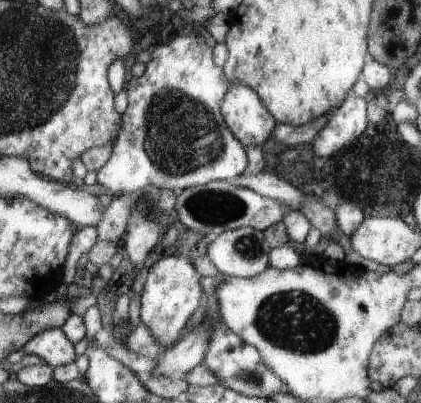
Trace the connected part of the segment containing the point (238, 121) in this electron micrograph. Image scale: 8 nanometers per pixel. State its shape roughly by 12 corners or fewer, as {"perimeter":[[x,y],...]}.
{"perimeter":[[230,80],[222,114],[246,147],[276,127],[258,94]]}

